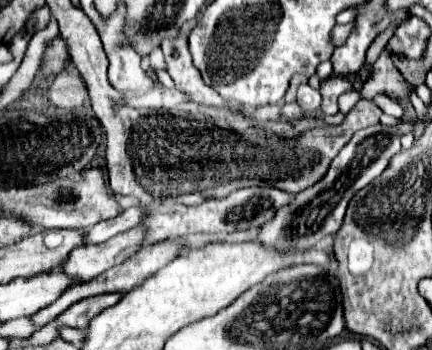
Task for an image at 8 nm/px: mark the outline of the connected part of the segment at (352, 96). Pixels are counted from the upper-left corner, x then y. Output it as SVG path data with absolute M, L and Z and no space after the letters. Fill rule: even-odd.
M352 85L352 89L348 89L342 97L340 97L340 101L338 101L338 107L340 107L340 113L348 113L352 107L354 107L354 103L360 99L360 91Z

